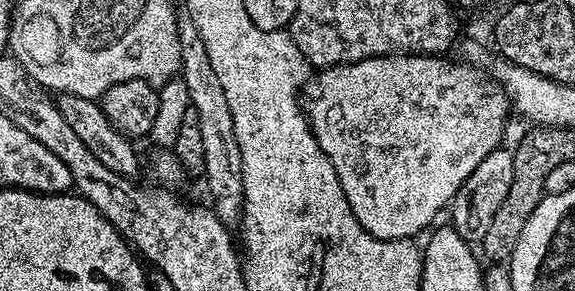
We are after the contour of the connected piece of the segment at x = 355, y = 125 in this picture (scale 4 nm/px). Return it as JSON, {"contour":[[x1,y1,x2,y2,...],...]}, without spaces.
{"contour":[[396,52,346,65,330,65,318,72,321,74,313,98,309,105,307,101,309,125,323,155,331,159,331,167,339,175,343,195,347,195,355,219,372,237,404,241,416,238,416,233,424,234,444,209,446,212,467,175,491,151,502,148,505,124,511,114,508,97,488,80,485,82,474,66,445,60,449,59,441,55]]}

